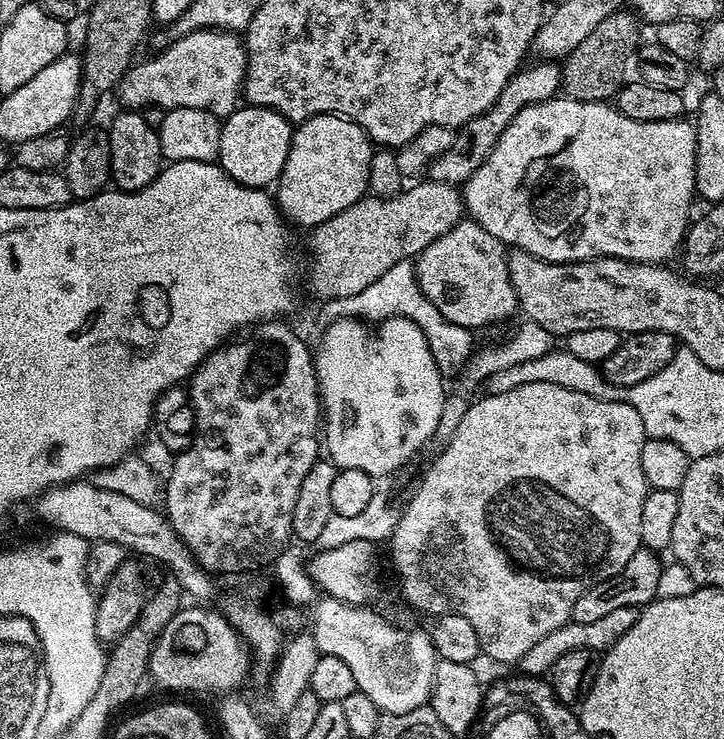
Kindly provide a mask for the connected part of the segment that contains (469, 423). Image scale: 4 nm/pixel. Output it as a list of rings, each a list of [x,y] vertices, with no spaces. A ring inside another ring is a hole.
[[[530,382],[526,386],[518,386],[514,390],[506,390],[506,394],[487,394],[481,395],[481,400],[476,400],[467,405],[465,414],[462,415],[460,425],[454,429],[451,435],[447,437],[448,445],[441,450],[436,456],[436,461],[429,466],[424,472],[424,477],[420,480],[420,485],[416,488],[416,493],[408,500],[408,505],[403,505],[397,525],[390,537],[390,545],[392,544],[392,568],[396,571],[396,576],[400,579],[400,592],[404,595],[404,600],[412,608],[417,608],[420,612],[425,612],[429,618],[437,616],[448,616],[449,614],[458,614],[462,618],[466,618],[466,622],[470,622],[470,626],[474,626],[474,631],[478,634],[478,642],[480,643],[481,653],[492,660],[497,660],[500,664],[515,665],[526,654],[526,650],[530,650],[542,638],[546,638],[546,634],[550,634],[550,630],[558,630],[562,625],[569,623],[574,610],[574,602],[578,602],[578,597],[586,590],[590,590],[590,586],[594,586],[600,580],[606,578],[614,578],[614,574],[618,574],[618,570],[622,570],[622,566],[626,566],[626,562],[630,562],[630,558],[634,558],[634,554],[642,546],[640,543],[640,535],[642,534],[642,502],[646,502],[649,494],[648,483],[642,474],[642,446],[646,439],[644,427],[642,426],[642,418],[638,415],[638,410],[634,410],[634,406],[630,406],[623,399],[603,400],[597,396],[590,394],[582,394],[578,390],[566,390],[566,386],[554,386],[554,382]]]

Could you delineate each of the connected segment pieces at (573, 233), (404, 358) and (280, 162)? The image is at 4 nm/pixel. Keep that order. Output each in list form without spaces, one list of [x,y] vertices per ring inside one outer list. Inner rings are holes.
[[[563,94],[557,95],[550,100],[543,100],[537,104],[526,106],[522,110],[518,110],[518,114],[514,114],[514,118],[510,122],[510,126],[506,126],[506,130],[502,130],[502,134],[498,138],[498,142],[494,146],[494,150],[490,150],[490,154],[486,158],[486,162],[482,162],[482,166],[478,166],[478,170],[474,170],[471,178],[462,186],[462,195],[464,197],[464,207],[467,215],[475,220],[483,230],[488,230],[494,238],[498,238],[509,249],[519,250],[521,252],[529,252],[534,254],[534,258],[545,260],[546,262],[554,262],[555,264],[576,264],[580,260],[597,260],[603,256],[610,258],[618,258],[619,260],[631,260],[634,264],[659,264],[663,265],[668,262],[672,255],[677,255],[678,249],[683,245],[685,235],[690,227],[690,215],[688,211],[692,208],[692,200],[697,199],[696,194],[696,130],[691,123],[687,124],[687,119],[667,120],[666,122],[642,122],[634,118],[626,118],[617,112],[611,103],[595,100],[594,102],[582,102],[581,100],[572,100]]]
[[[391,316],[389,320],[379,321],[375,325],[376,332],[371,332],[367,323],[356,318],[341,318],[333,320],[327,325],[324,332],[324,341],[314,352],[314,363],[316,365],[316,380],[320,383],[320,399],[322,401],[322,440],[326,445],[327,459],[336,465],[337,469],[349,468],[350,470],[362,470],[374,478],[388,476],[396,472],[432,435],[439,433],[439,420],[442,418],[443,404],[446,399],[444,392],[445,377],[440,375],[438,366],[434,362],[434,354],[426,340],[426,334],[412,320],[404,316]]]
[[[240,106],[223,117],[220,125],[220,169],[234,182],[251,188],[267,189],[275,185],[290,154],[294,125],[282,114],[269,108]]]

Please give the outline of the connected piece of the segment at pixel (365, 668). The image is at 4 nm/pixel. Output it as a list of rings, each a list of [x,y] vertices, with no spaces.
[[[331,598],[317,599],[310,625],[316,645],[323,655],[342,658],[350,666],[357,689],[367,694],[381,713],[406,714],[425,707],[432,698],[438,659],[431,635],[416,628],[399,628],[374,609]]]

